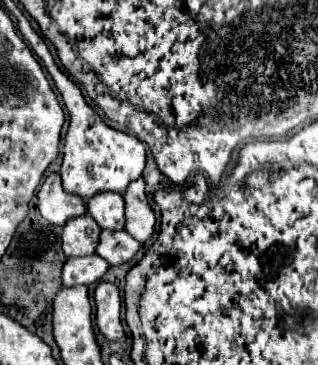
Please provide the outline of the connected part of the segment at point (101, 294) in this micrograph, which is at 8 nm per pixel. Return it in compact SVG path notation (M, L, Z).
M100 282L94 290L94 302L96 302L96 324L100 332L110 340L124 338L124 326L120 320L120 290L112 282Z

